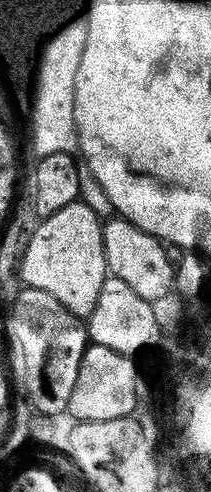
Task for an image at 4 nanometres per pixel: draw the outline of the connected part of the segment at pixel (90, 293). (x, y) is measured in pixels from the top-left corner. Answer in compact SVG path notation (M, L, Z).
M77 198L70 206L62 206L58 214L43 217L36 225L32 236L27 237L23 245L23 255L20 257L19 277L27 287L46 290L71 316L86 318L98 304L98 293L102 290L102 282L108 279L110 273L106 262L104 249L104 225L99 216L83 199Z

